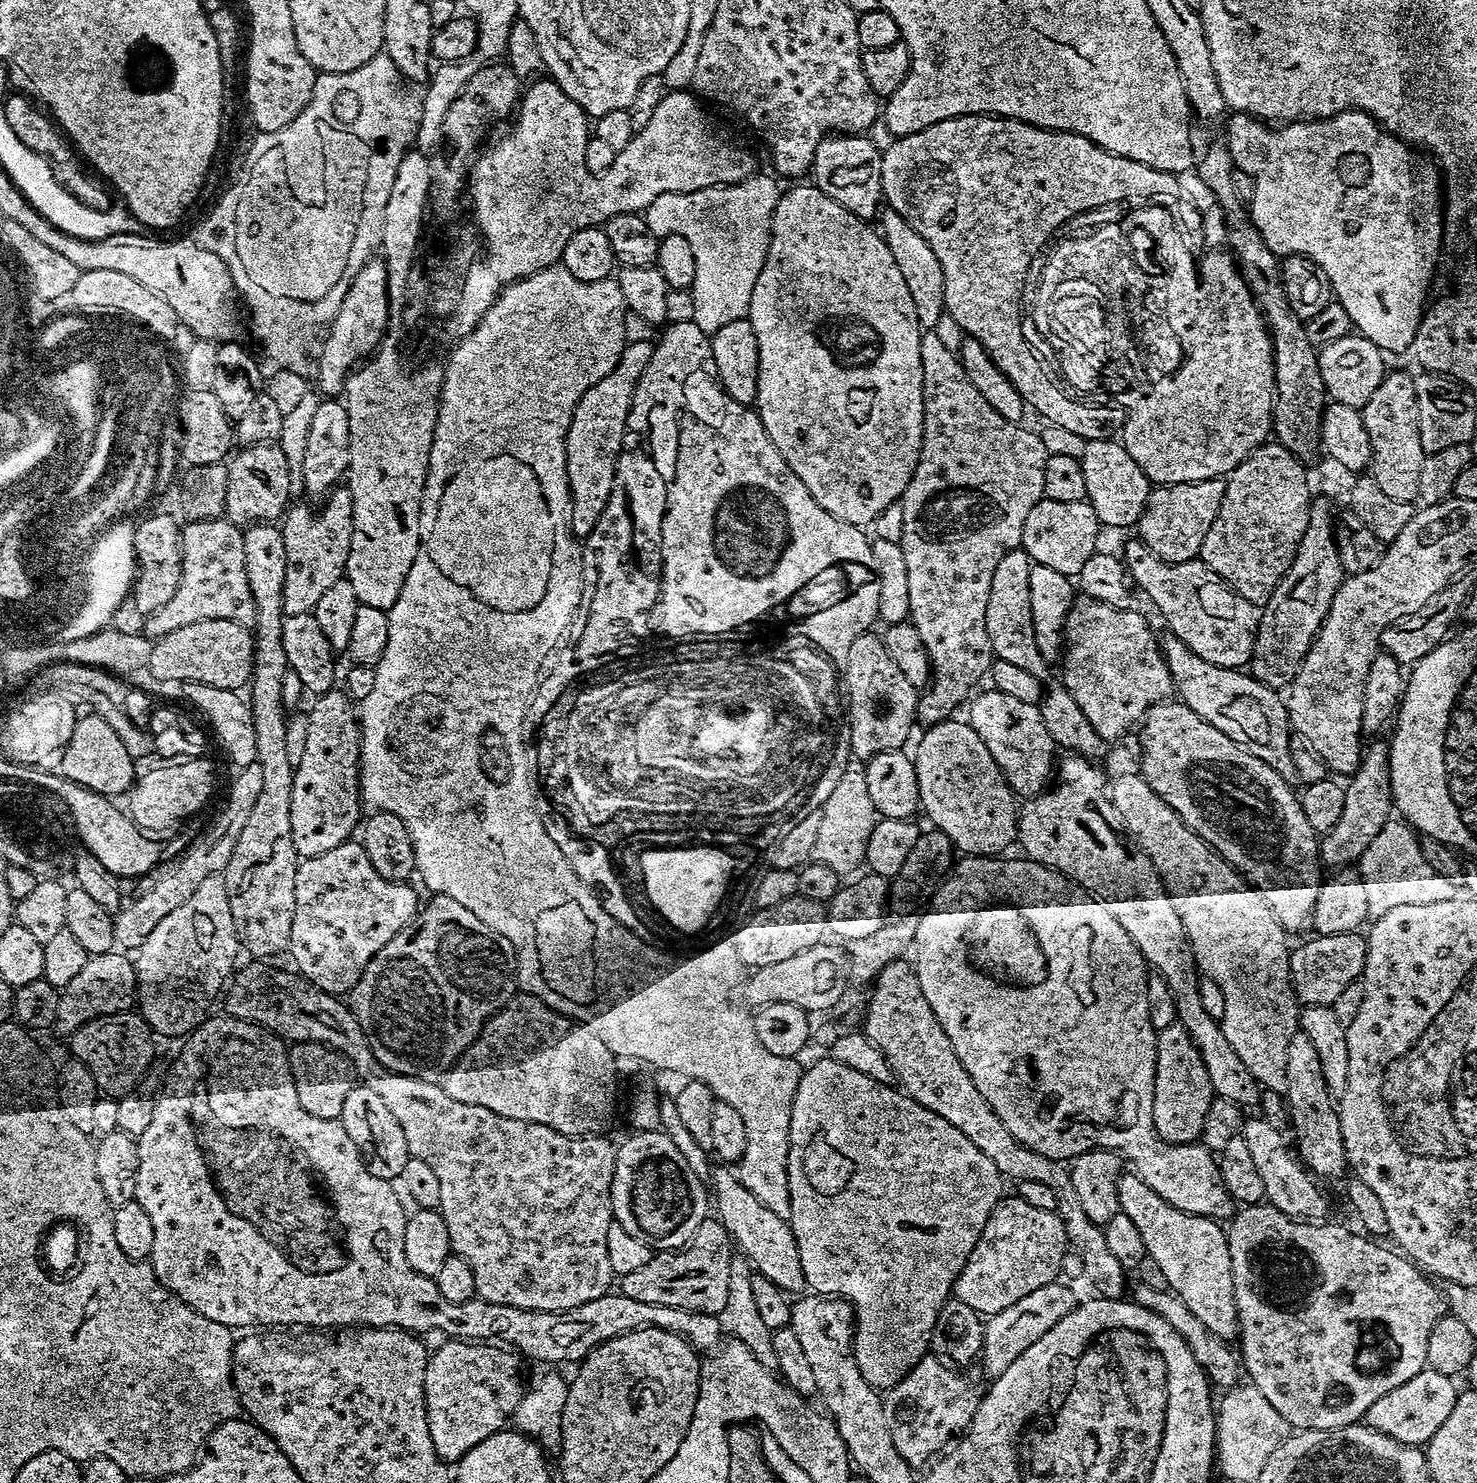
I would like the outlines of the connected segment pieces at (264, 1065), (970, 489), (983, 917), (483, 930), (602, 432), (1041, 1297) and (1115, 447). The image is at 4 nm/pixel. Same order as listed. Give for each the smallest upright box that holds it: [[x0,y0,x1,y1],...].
[[136,1014,722,1366],[898,330,1049,726],[914,855,1234,1217],[350,894,518,1076],[566,339,653,538],[980,1280,1078,1378],[1079,438,1150,528]]

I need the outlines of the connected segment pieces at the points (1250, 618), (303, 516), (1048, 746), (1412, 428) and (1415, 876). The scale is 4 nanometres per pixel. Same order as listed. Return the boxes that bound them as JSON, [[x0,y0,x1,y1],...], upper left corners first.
[[1122,538,1260,669],[282,486,354,616],[967,691,1058,798],[1362,371,1426,504],[1358,818,1458,918]]

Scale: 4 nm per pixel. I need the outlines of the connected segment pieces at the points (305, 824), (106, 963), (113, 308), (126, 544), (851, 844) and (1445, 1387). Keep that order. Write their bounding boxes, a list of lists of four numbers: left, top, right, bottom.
[[290,690,362,858],[55,950,136,1034],[70,270,178,342],[62,518,138,641],[814,771,878,874],[1366,1366,1458,1445]]

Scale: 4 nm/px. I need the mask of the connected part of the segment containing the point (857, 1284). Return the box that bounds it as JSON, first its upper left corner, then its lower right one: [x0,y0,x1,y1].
[787,1058,1006,1390]

